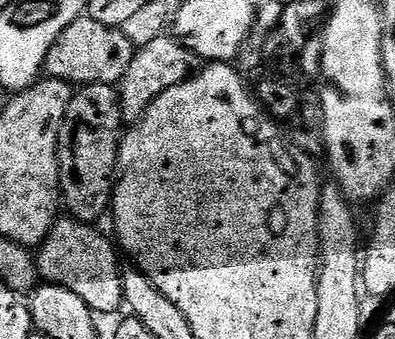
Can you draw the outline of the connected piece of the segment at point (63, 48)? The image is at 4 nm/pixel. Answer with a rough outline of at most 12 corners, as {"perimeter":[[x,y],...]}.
{"perimeter":[[83,16],[54,41],[43,73],[116,86],[137,45]]}

